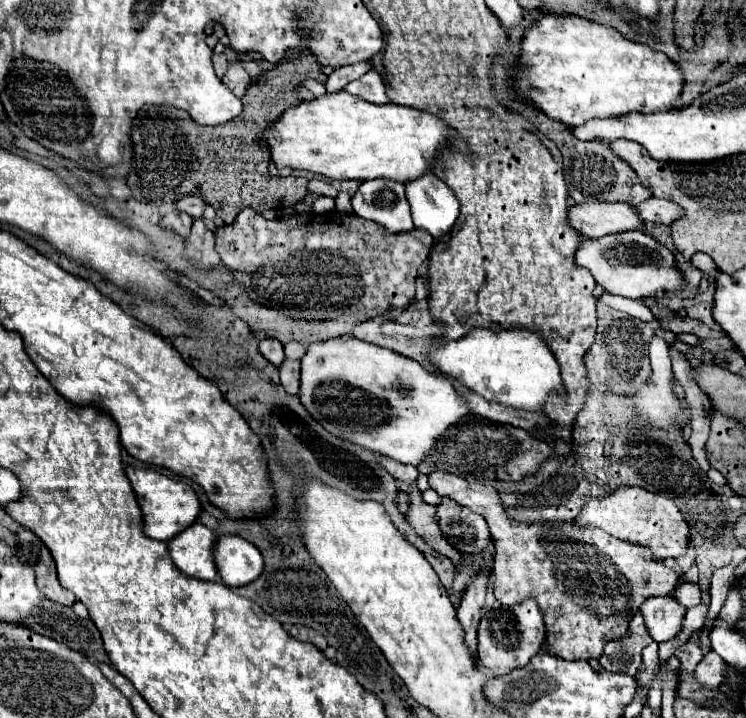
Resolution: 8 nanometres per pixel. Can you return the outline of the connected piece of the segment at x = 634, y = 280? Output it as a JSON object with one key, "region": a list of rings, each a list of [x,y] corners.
{"region":[[[642,231],[614,233],[602,239],[582,239],[576,251],[576,263],[578,267],[588,269],[604,291],[628,299],[656,297],[662,291],[684,289],[680,271],[674,265],[674,255],[652,235]]]}

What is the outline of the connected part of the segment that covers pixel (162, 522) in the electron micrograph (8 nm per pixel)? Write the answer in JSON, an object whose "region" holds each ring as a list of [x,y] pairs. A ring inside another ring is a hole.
{"region":[[[126,467],[126,475],[136,493],[136,501],[142,509],[146,537],[158,539],[158,541],[168,541],[174,535],[178,535],[180,531],[188,529],[196,521],[196,517],[200,513],[200,501],[190,485],[174,481],[174,479],[162,475],[154,469],[146,469],[146,467],[140,467],[140,469]]]}

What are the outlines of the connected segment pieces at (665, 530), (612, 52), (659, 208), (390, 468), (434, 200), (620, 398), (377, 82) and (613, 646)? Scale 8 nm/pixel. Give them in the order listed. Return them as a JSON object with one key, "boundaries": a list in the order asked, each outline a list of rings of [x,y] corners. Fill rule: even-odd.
{"boundaries":[[[[622,487],[612,495],[600,499],[588,499],[588,503],[582,507],[582,511],[574,521],[578,525],[592,525],[604,529],[606,533],[618,539],[626,539],[634,545],[646,547],[652,551],[656,559],[684,555],[690,539],[690,527],[684,521],[678,507],[674,505],[674,501],[640,487]]],[[[542,15],[538,23],[524,29],[522,49],[518,55],[518,73],[512,75],[512,87],[530,107],[538,107],[548,117],[568,127],[578,127],[588,119],[620,117],[630,111],[656,113],[674,109],[684,87],[682,71],[664,53],[652,51],[648,45],[624,39],[616,29],[576,17],[576,15]]],[[[656,197],[646,199],[646,203],[636,205],[634,209],[638,211],[638,215],[642,215],[644,223],[664,223],[664,225],[670,225],[676,217],[682,215],[682,209],[676,203],[670,203],[666,199],[656,199]]],[[[380,457],[380,465],[398,481],[406,481],[406,483],[414,483],[418,479],[418,469],[414,465],[402,465],[394,459],[386,459],[386,457]]],[[[434,173],[406,183],[406,199],[412,209],[414,227],[428,231],[434,239],[446,235],[458,219],[458,201],[450,187]]],[[[658,335],[652,339],[649,344],[650,359],[650,379],[646,381],[646,385],[634,395],[634,397],[624,397],[624,395],[616,395],[616,393],[606,393],[604,395],[604,403],[606,403],[606,413],[602,417],[602,421],[606,425],[616,425],[616,427],[624,427],[626,421],[632,417],[632,413],[638,413],[644,421],[650,421],[654,427],[664,429],[668,433],[674,431],[682,431],[684,425],[690,425],[690,409],[680,405],[680,399],[674,395],[672,391],[672,365],[670,365],[670,357],[668,357],[668,345],[664,339],[660,339]],[[608,407],[616,407],[616,413],[610,413]]],[[[368,71],[360,79],[348,83],[344,89],[348,93],[360,95],[362,99],[368,99],[368,101],[388,101],[386,91],[384,91],[384,83],[376,71]]],[[[636,613],[630,621],[628,635],[606,643],[604,653],[600,655],[600,665],[612,673],[626,673],[636,675],[644,669],[642,665],[642,649],[652,643],[652,637],[644,625],[642,613]]]]}

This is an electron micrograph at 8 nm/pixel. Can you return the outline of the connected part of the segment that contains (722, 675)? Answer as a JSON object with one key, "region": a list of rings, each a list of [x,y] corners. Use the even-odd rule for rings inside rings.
{"region":[[[710,651],[708,655],[704,655],[702,661],[698,663],[696,671],[694,671],[698,683],[706,685],[706,687],[718,687],[726,679],[726,673],[728,673],[728,665],[714,651]]]}

